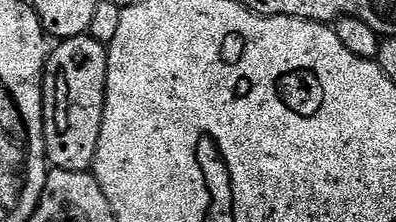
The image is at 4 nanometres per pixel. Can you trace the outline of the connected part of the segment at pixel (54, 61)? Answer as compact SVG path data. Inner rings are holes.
M90 35L60 40L48 52L43 82L43 154L50 168L59 171L89 171L99 149L99 133L105 112L105 90L109 53L106 44L95 41Z

